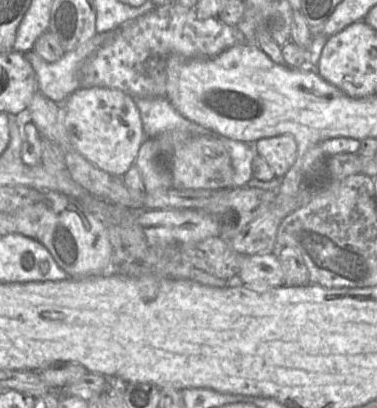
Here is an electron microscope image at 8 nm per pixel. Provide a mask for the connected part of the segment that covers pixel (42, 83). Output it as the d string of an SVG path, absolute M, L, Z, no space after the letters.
M96 33L87 42L70 52L65 52L59 60L52 63L44 61L34 51L24 53L36 74L38 92L53 102L63 103L74 91L80 89L81 65L106 41L106 38L107 34Z

